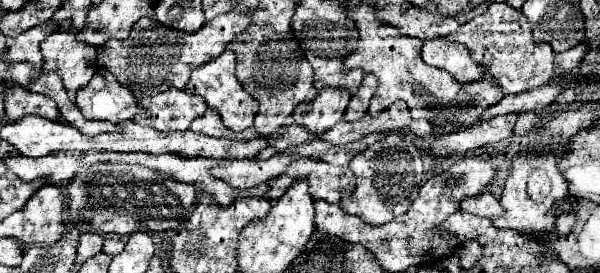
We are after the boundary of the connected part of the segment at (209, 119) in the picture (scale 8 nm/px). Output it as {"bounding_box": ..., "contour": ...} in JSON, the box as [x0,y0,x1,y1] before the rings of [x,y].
{"bounding_box":[190,110,256,140],"contour":[[[210,110],[200,120],[194,120],[192,126],[190,126],[190,130],[192,132],[198,132],[198,134],[212,136],[212,138],[230,138],[230,140],[252,140],[252,138],[256,138],[254,128],[248,128],[248,130],[244,130],[240,134],[230,132],[228,128],[224,128],[224,124],[220,120],[220,114],[210,112]]]}

